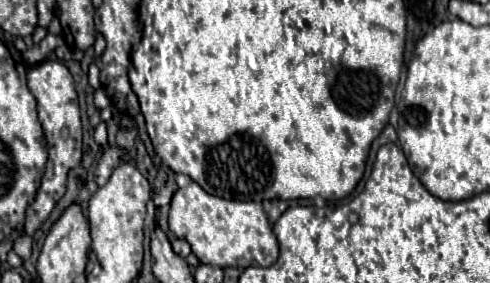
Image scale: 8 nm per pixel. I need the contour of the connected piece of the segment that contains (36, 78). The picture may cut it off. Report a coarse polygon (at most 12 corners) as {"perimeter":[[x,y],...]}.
{"perimeter":[[31,66],[49,162],[24,232],[43,224],[81,164],[81,118],[69,70]]}

